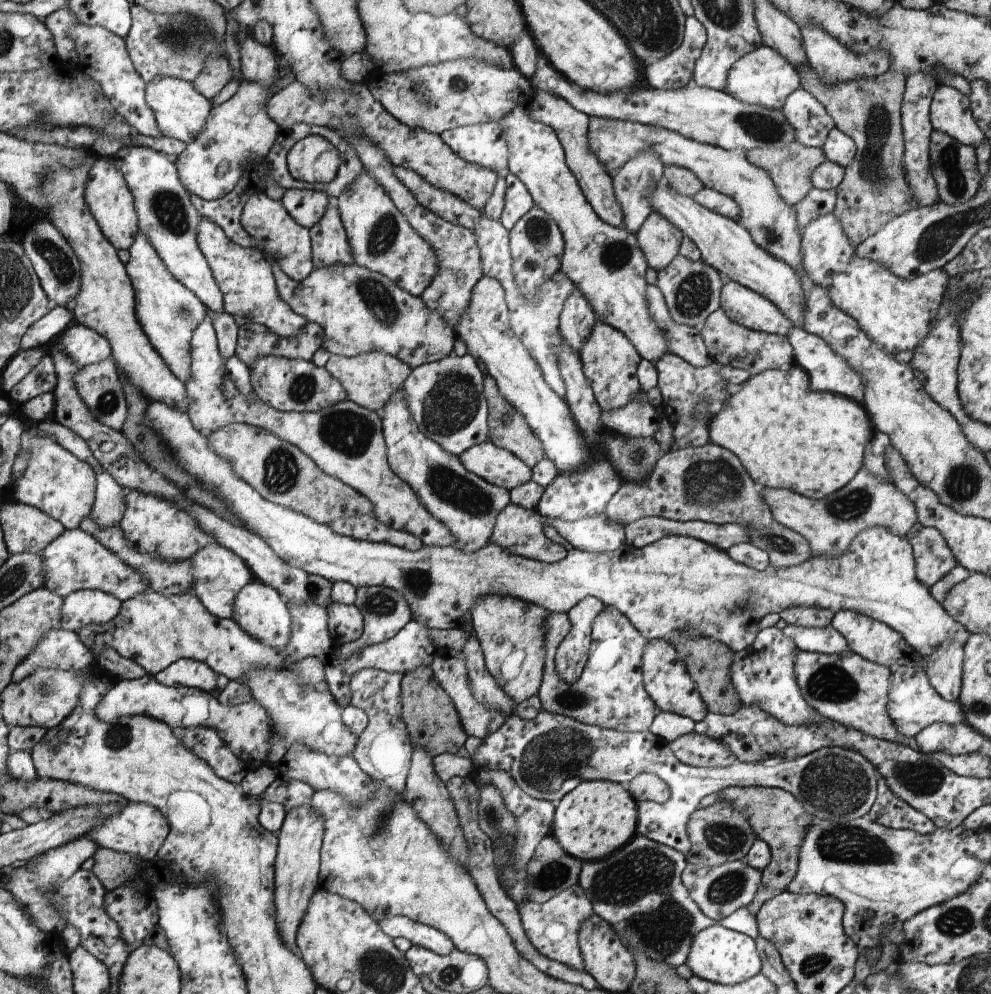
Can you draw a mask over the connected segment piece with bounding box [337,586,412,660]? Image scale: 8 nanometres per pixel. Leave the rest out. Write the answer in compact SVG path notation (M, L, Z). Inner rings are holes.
M358 587L356 589L356 600L353 602L363 615L363 635L351 643L344 643L337 650L337 655L342 657L352 656L361 651L365 646L383 643L399 634L408 623L412 621L411 607L400 592L388 587Z

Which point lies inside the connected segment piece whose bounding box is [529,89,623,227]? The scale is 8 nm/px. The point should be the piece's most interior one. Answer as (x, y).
(571, 125)

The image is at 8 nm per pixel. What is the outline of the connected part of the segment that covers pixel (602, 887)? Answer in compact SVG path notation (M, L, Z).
M636 835L628 844L603 859L583 861L582 874L579 878L579 885L594 905L594 914L608 921L631 949L644 953L653 961L666 963L673 969L687 962L695 936L715 923L703 913L696 901L692 900L687 885L682 884L683 872L689 863L688 857L689 855L683 855L676 849L657 843L647 836Z

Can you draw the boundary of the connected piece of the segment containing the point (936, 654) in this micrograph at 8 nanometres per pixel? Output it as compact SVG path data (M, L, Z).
M945 641L928 657L927 675L932 688L948 702L959 700L963 677L964 645Z

